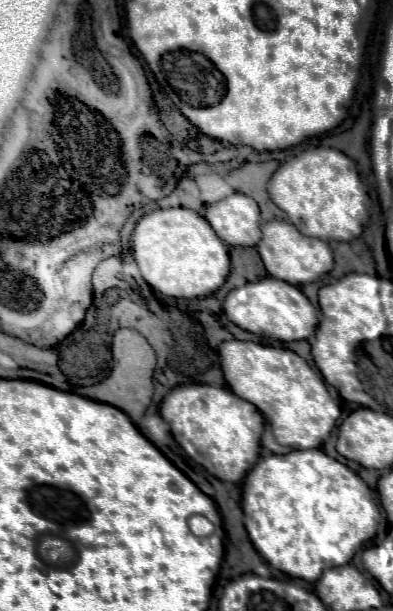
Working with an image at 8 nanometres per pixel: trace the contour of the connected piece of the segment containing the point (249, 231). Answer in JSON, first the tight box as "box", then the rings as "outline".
{"box":[205,193,261,247],"outline":[[[233,193],[209,205],[205,219],[227,245],[253,247],[261,239],[259,207],[251,197],[243,193]]]}

